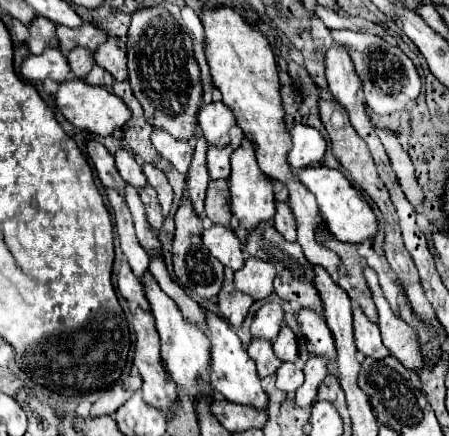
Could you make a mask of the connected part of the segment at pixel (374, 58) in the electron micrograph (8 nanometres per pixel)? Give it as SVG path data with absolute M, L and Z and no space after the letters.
M331 30L333 40L347 46L355 70L363 82L365 104L375 114L393 114L405 110L409 102L413 102L421 92L421 78L415 64L405 56L405 52L397 46L391 46L387 40L369 34L369 32L351 32L351 30Z

